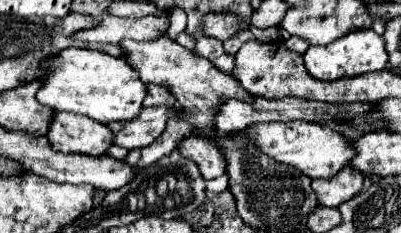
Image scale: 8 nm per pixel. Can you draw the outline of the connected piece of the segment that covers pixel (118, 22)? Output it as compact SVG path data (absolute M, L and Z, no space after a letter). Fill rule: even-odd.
M107 16L101 20L99 26L91 30L79 30L77 40L89 42L89 44L119 44L123 38L131 40L155 40L161 34L167 32L167 18L119 18L119 16Z

